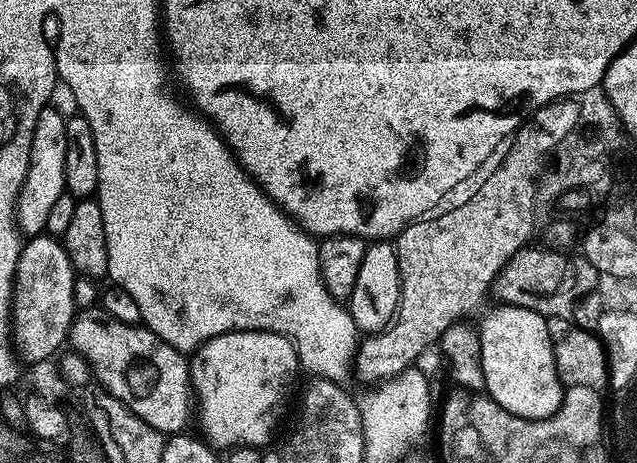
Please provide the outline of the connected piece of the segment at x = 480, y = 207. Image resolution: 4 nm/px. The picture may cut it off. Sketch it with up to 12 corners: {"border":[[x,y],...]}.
{"border":[[550,101],[398,234],[402,297],[370,383],[481,302],[534,233],[534,172],[582,109]]}

